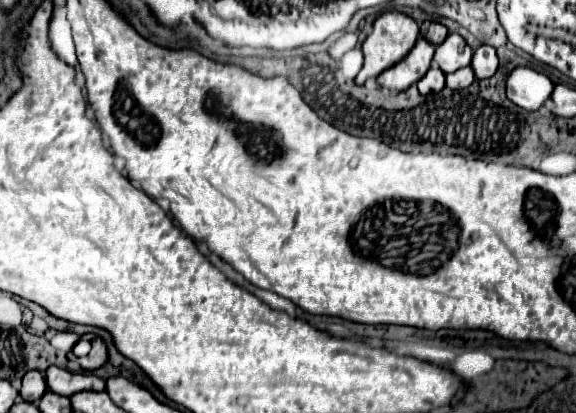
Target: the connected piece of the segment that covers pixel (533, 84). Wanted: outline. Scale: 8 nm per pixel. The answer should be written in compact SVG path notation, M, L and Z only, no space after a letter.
M528 66L514 68L506 78L506 96L524 110L538 110L550 98L552 90L554 84L550 78Z

